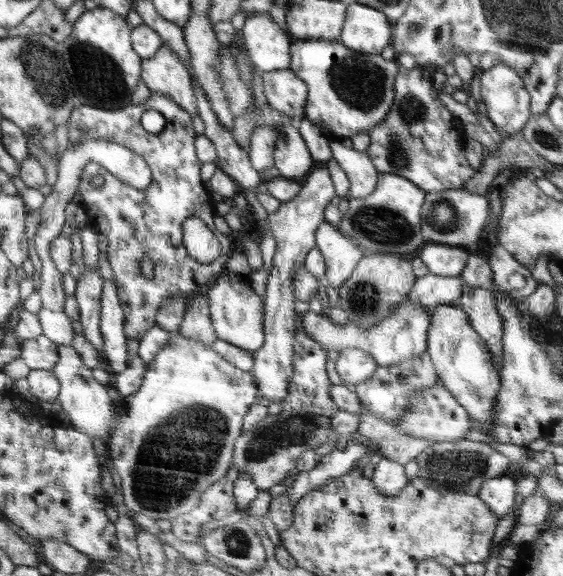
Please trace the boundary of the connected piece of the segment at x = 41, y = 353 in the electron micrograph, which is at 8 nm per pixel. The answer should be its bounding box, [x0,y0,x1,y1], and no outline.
[20,335,59,371]

